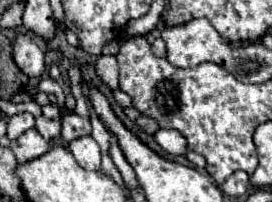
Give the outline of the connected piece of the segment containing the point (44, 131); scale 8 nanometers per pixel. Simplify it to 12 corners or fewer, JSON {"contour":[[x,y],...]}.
{"contour":[[45,116],[35,120],[35,128],[45,140],[61,134],[59,120]]}

